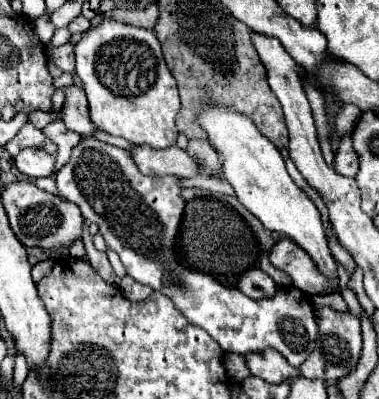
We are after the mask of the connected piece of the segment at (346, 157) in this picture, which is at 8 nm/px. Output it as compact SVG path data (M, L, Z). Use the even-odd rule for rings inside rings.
M344 134L336 152L334 168L342 176L354 176L358 172L358 152L352 146L352 134Z

